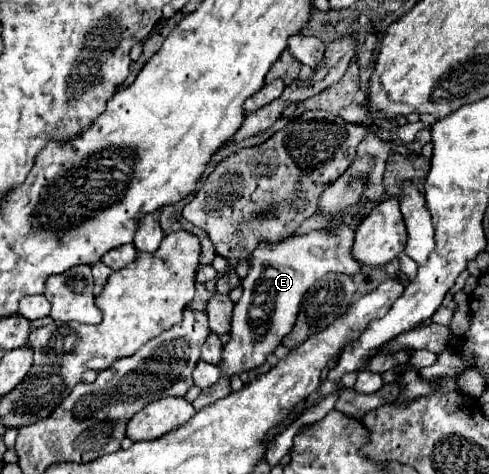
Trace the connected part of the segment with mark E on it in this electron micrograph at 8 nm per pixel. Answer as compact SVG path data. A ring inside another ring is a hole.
M343 226L331 234L327 234L327 230L311 230L305 236L291 236L277 244L259 244L249 258L249 274L241 284L243 296L233 310L231 340L223 348L223 360L219 362L221 376L239 376L245 370L265 364L267 356L273 354L283 336L291 332L301 298L315 280L327 272L353 276L361 270L359 262L351 258L353 234L351 228Z

